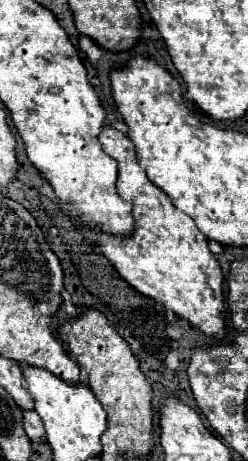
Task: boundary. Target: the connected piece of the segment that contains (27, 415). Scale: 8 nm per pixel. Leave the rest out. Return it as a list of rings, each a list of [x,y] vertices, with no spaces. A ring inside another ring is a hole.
[[[23,412],[23,426],[33,442],[45,442],[45,428],[35,412]]]

